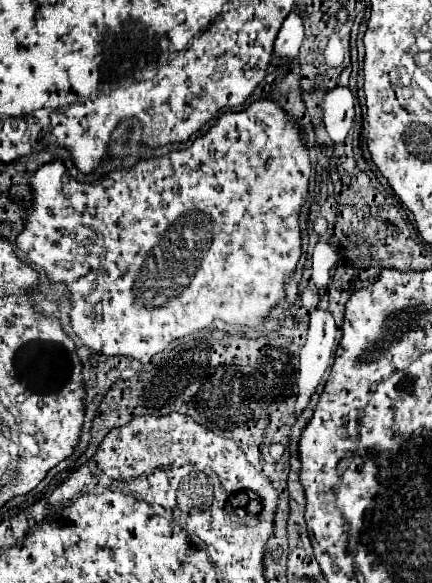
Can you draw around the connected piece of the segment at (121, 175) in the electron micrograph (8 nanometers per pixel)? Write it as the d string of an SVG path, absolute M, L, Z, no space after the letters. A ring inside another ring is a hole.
M257 100L243 112L223 114L219 122L209 128L209 132L193 142L191 148L169 152L169 156L151 158L145 162L137 162L133 168L123 168L111 174L111 178L99 180L95 184L77 184L69 178L69 182L63 182L65 166L63 162L55 160L45 166L41 166L35 176L31 178L33 188L33 206L29 212L25 212L25 230L17 238L17 246L29 256L29 262L35 266L41 266L51 282L63 282L73 298L73 310L71 310L71 324L77 336L87 344L91 350L105 354L105 356L129 356L137 358L143 364L147 364L157 352L161 352L171 340L187 336L199 328L211 326L215 318L223 318L229 324L247 326L247 328L259 328L261 322L267 322L267 314L271 308L275 308L279 302L285 302L283 296L283 282L293 274L299 256L301 256L301 232L299 232L299 210L307 198L309 190L309 176L311 176L311 164L309 164L309 150L305 148L305 138L299 132L297 124L287 118L283 108L277 102L271 100ZM117 218L125 218L125 226L121 222L115 222Z

